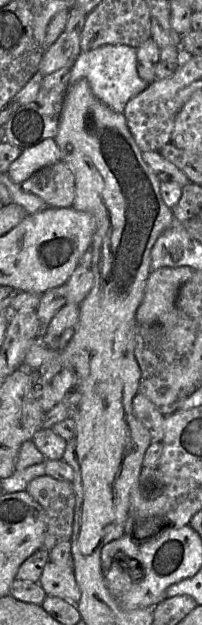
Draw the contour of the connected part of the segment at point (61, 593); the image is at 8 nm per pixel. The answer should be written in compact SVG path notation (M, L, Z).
M49 560L44 566L38 583L47 596L59 597L74 605L80 600L81 591L76 583L72 568Z

